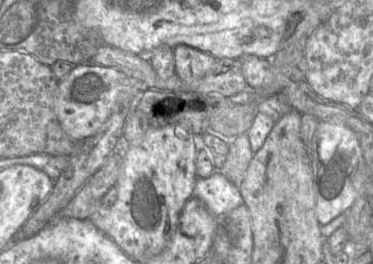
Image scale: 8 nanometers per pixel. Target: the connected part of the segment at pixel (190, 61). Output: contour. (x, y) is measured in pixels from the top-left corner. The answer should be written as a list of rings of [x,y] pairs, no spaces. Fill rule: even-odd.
[[[179,44],[173,49],[175,74],[186,84],[203,78],[216,60],[213,55],[185,44]]]

